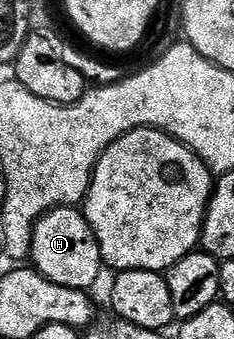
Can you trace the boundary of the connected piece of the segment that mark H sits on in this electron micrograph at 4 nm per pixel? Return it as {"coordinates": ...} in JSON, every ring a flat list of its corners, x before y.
{"coordinates":[[70,206,50,210,40,218,31,241,30,261,34,269,53,284,74,290,90,291,99,273,105,270,103,253,93,228,87,222,87,215,82,209]]}

